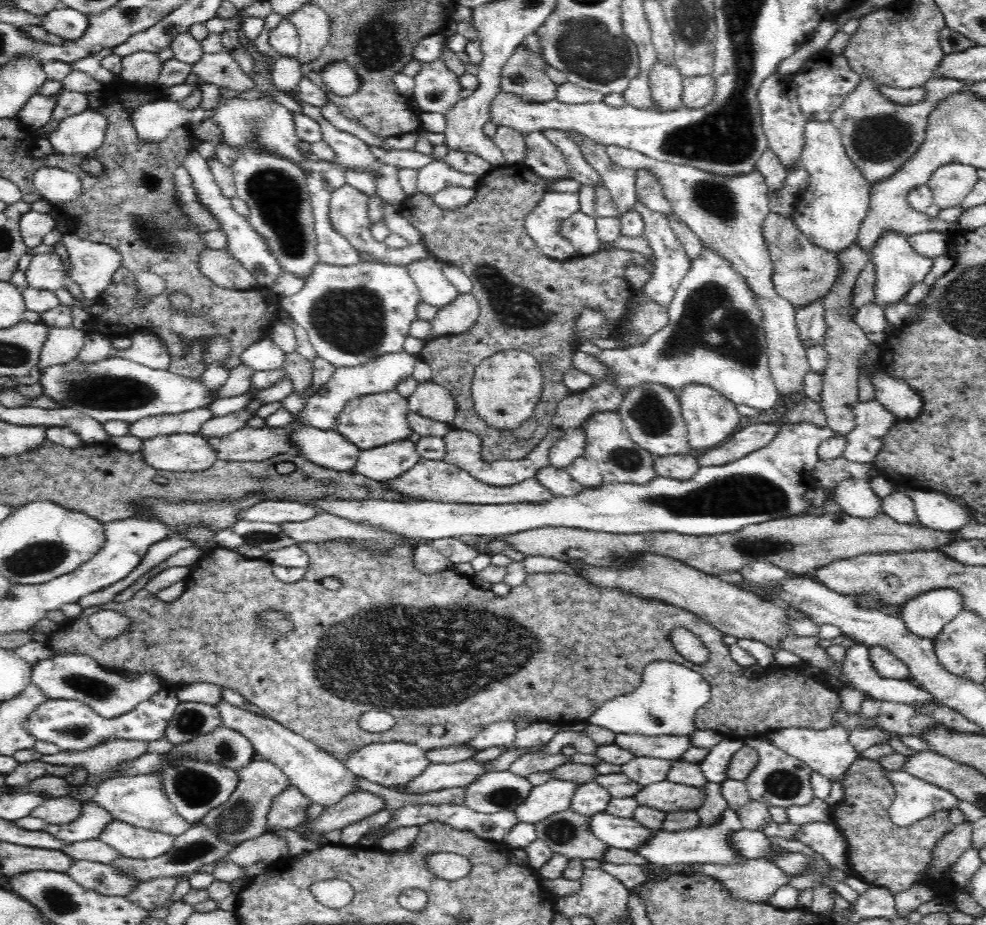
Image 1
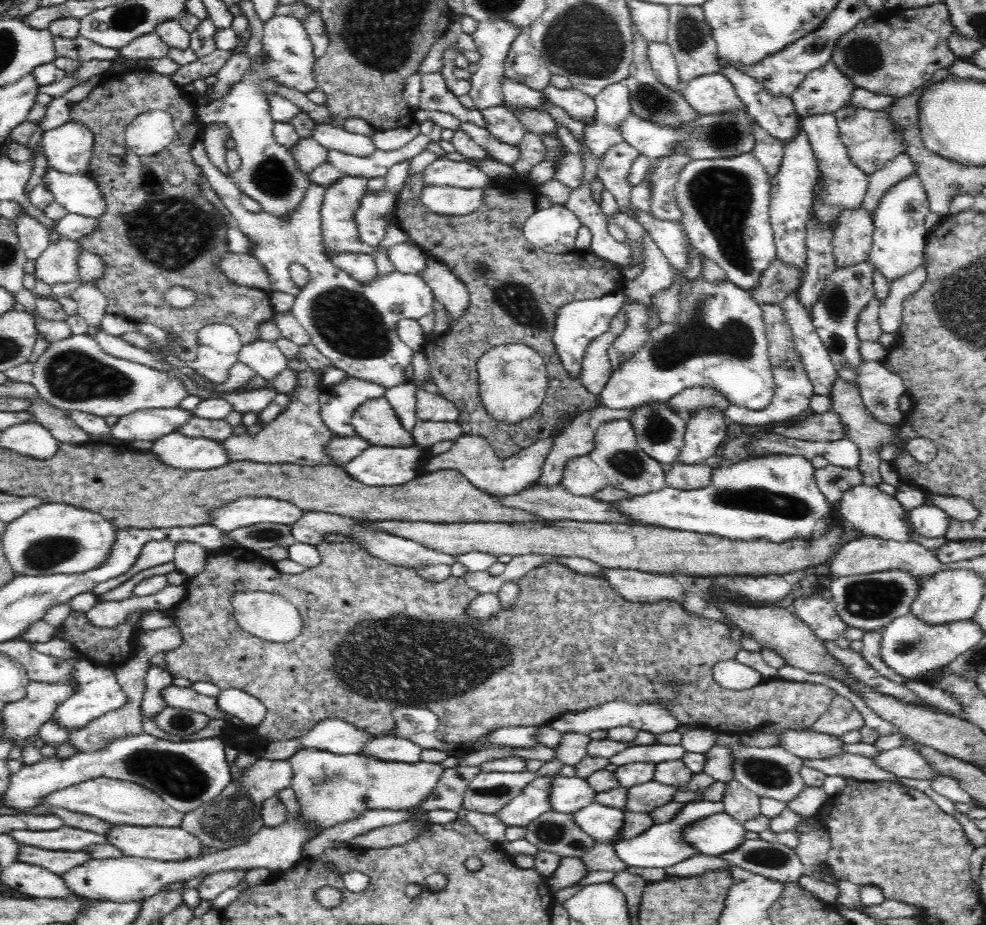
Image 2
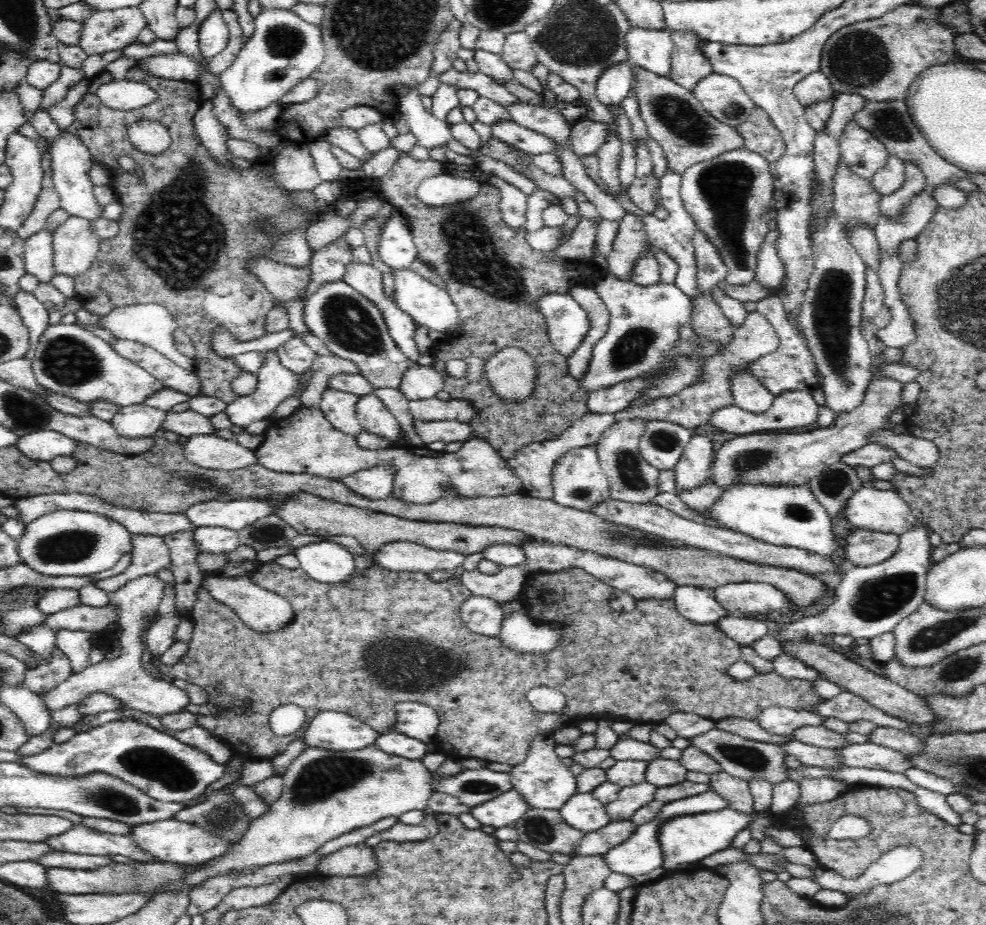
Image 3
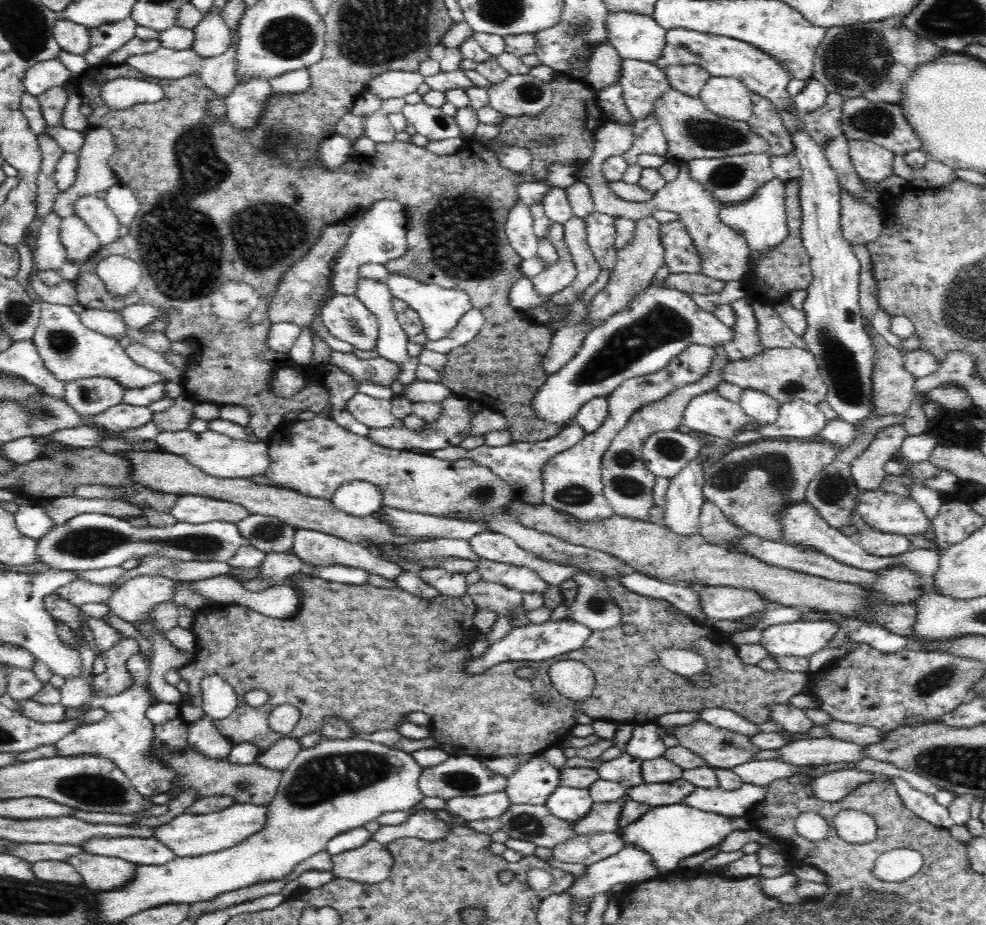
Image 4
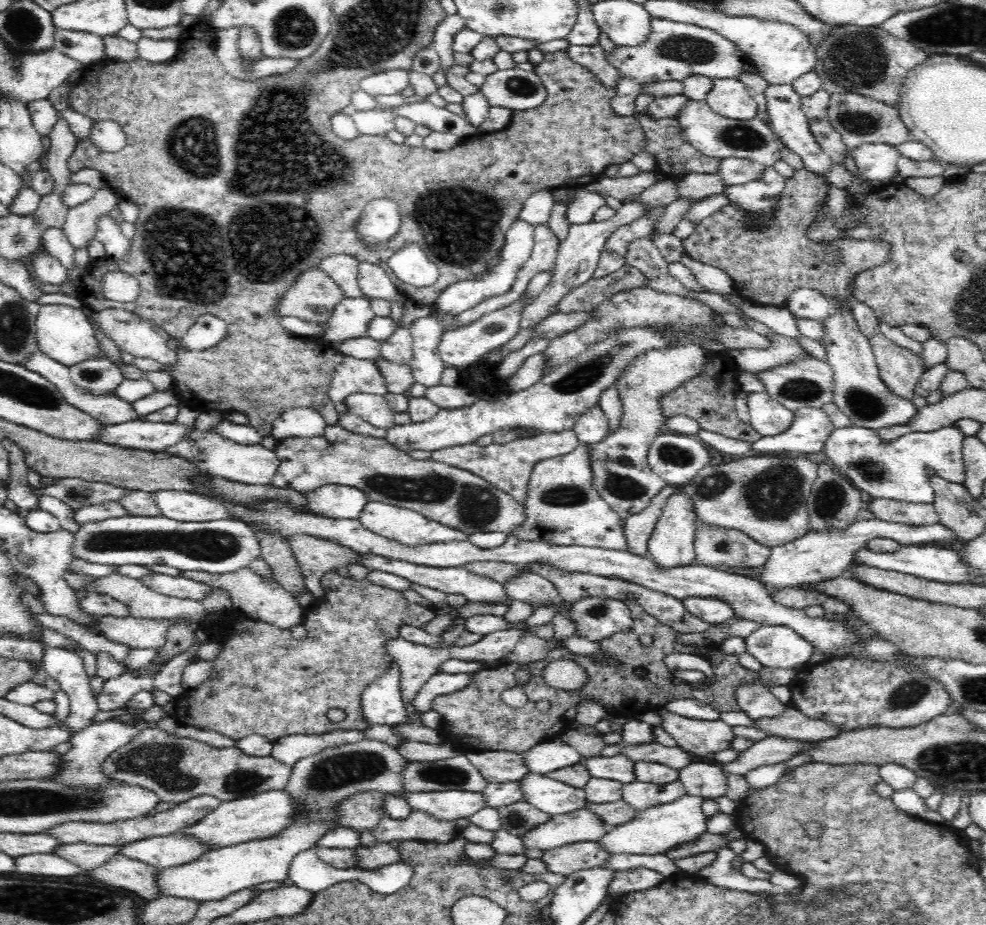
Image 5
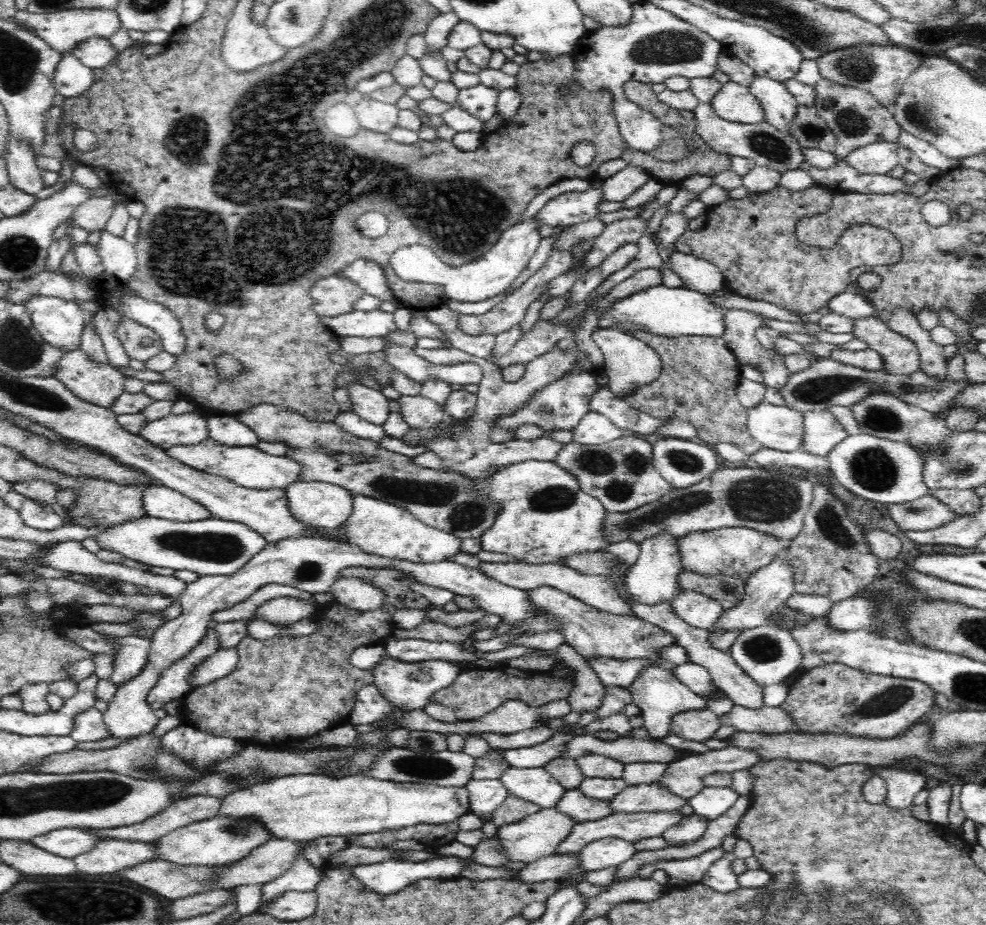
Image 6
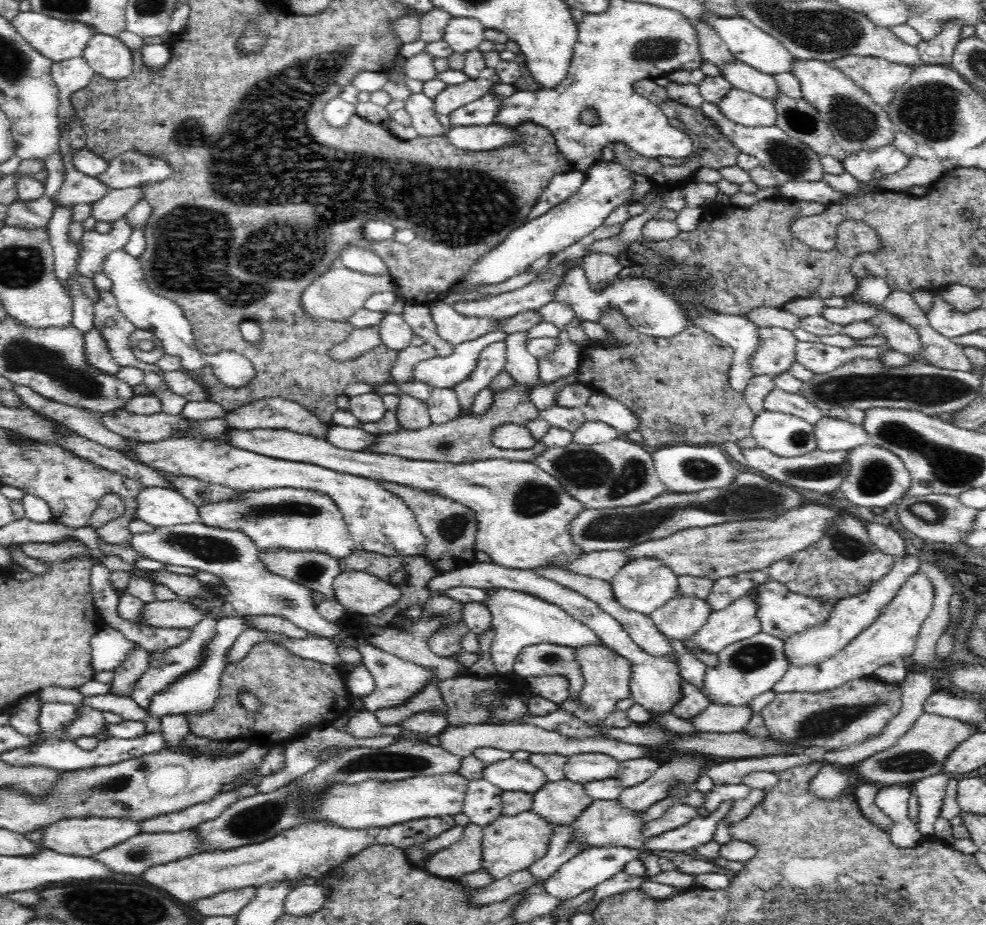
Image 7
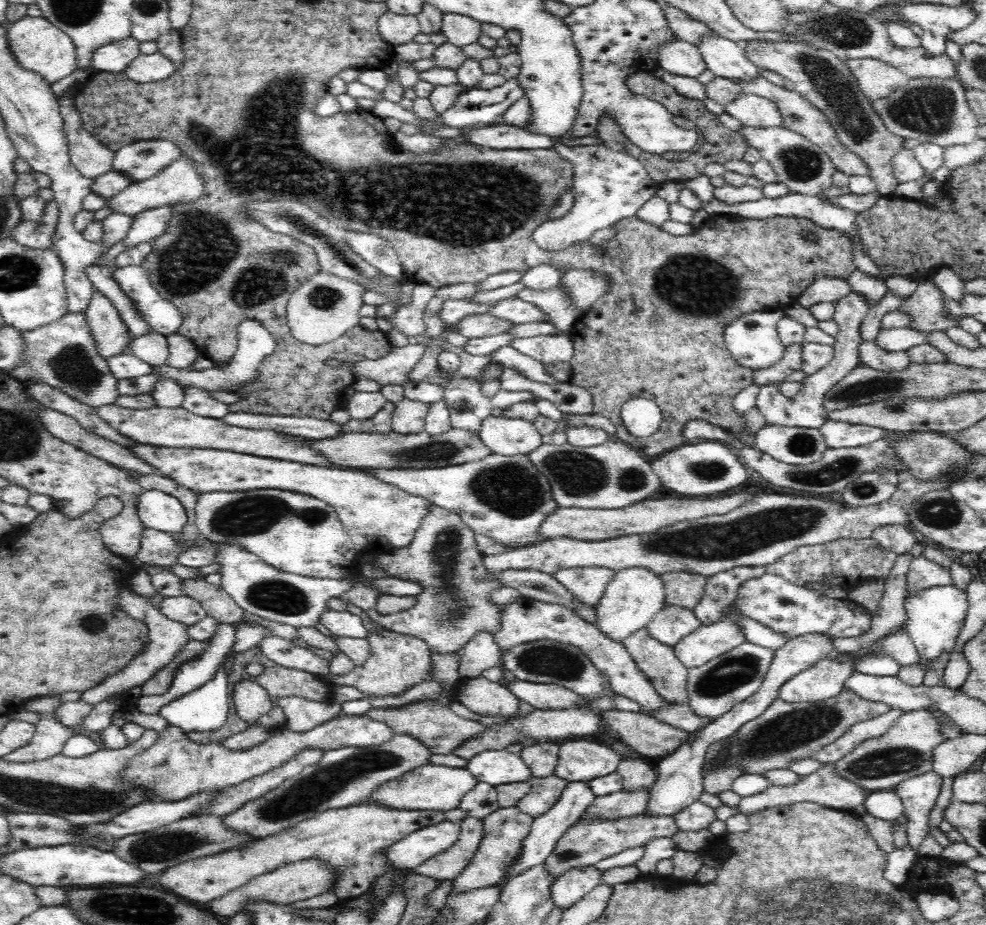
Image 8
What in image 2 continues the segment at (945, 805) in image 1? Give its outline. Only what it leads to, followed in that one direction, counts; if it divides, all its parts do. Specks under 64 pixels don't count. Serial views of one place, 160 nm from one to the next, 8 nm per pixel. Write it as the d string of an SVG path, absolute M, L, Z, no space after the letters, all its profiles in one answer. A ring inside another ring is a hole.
M840 753L823 759L804 759L803 764L824 772L826 776L888 782L899 782L900 778L882 770L872 759L850 753Z

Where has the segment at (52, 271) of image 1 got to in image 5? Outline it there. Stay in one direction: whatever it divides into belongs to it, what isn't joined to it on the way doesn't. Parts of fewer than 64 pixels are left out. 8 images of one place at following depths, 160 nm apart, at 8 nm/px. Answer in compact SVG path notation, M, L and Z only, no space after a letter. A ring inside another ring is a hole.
M106 185L88 202L74 206L68 211L62 229L76 250L88 247L88 242L95 238L98 220L104 214L109 214L119 198L116 191Z

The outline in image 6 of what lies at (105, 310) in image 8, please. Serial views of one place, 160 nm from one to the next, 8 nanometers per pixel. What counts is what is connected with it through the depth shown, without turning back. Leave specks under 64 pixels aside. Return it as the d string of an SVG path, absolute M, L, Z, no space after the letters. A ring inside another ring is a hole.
M81 349L64 354L58 360L58 370L54 376L81 400L106 409L124 392L125 376L120 367L96 363Z

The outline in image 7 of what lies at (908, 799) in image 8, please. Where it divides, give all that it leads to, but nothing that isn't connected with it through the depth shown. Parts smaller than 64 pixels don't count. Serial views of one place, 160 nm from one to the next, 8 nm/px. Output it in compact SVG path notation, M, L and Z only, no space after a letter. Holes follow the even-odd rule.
M942 772L925 776L911 784L911 790L918 799L919 813L916 823L922 836L934 836L934 824L940 817L948 781L948 776Z

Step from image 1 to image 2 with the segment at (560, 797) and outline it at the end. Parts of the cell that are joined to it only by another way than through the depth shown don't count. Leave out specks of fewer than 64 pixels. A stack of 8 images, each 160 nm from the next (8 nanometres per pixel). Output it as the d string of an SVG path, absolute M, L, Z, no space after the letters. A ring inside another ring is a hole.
M538 776L495 815L508 827L526 826L551 810L549 788L553 777Z

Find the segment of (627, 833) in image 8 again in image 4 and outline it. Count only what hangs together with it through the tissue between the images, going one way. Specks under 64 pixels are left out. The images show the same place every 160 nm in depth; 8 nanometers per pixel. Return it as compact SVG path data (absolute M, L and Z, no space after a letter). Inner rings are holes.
M684 777L674 780L674 782L657 782L637 784L635 787L630 787L627 790L627 796L630 799L642 804L650 806L660 806L682 803L682 800L690 796L695 784L684 780Z

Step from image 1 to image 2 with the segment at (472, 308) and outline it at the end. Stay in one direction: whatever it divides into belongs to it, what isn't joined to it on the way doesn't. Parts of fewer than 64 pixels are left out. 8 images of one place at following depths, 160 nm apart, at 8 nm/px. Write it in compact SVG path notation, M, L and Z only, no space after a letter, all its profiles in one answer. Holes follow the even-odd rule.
M431 257L426 260L426 269L419 275L433 290L435 299L448 310L452 326L468 308L470 295L467 286L452 274L450 268Z

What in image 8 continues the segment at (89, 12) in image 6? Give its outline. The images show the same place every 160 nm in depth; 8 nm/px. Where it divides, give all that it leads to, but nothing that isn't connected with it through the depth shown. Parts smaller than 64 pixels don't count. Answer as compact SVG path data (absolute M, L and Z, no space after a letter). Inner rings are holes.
M26 15L20 20L6 22L4 27L7 42L9 42L9 47L18 64L30 72L43 76L48 84L56 84L58 80L66 78L76 70L78 59L72 39L44 16L40 18L39 16Z

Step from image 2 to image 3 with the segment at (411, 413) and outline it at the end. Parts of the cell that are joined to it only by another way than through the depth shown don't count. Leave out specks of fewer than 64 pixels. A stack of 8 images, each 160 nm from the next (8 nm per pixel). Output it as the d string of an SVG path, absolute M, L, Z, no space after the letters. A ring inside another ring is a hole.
M375 388L373 394L380 398L386 406L394 413L398 423L400 423L401 431L406 434L408 439L408 446L424 447L424 441L416 434L413 427L413 416L410 412L410 401L404 397L404 394L400 392L399 388Z

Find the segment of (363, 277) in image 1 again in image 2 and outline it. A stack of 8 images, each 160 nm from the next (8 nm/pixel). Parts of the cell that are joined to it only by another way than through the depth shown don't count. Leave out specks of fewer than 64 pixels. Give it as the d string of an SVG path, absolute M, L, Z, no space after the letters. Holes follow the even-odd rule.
M203 131L191 151L195 164L201 169L204 181L228 208L238 228L252 241L245 251L260 260L270 273L272 290L296 297L291 313L308 331L310 343L330 359L334 367L359 380L375 382L386 389L408 380L407 373L414 351L399 339L397 322L418 320L433 314L435 296L430 286L420 275L398 270L390 274L378 273L374 282L360 284L330 262L323 248L321 233L321 204L327 186L311 183L302 203L290 211L287 217L270 215L266 211L246 210L241 203L240 188L233 178L216 169L208 159L202 134ZM292 262L302 264L310 273L302 290L292 281L289 270Z

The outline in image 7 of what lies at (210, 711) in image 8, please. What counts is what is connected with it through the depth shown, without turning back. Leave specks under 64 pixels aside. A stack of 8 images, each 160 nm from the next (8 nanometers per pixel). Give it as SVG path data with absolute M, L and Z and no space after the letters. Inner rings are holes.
M247 616L220 618L216 626L217 636L206 650L207 658L205 662L195 672L184 676L174 684L170 684L166 690L162 690L162 692L153 696L148 708L149 712L159 717L168 716L168 714L186 714L189 717L190 714L208 712L214 706L214 702L218 700L220 682L224 670L229 664L230 649L236 643L238 636L246 630L251 630L251 626L247 622Z

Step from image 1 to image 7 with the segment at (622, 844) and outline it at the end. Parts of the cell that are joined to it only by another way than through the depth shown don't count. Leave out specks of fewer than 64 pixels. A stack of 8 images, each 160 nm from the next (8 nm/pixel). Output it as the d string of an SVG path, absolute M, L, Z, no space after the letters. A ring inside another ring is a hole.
M514 757L485 764L483 778L503 791L524 791L532 794L548 781L544 772L529 760L516 760Z

